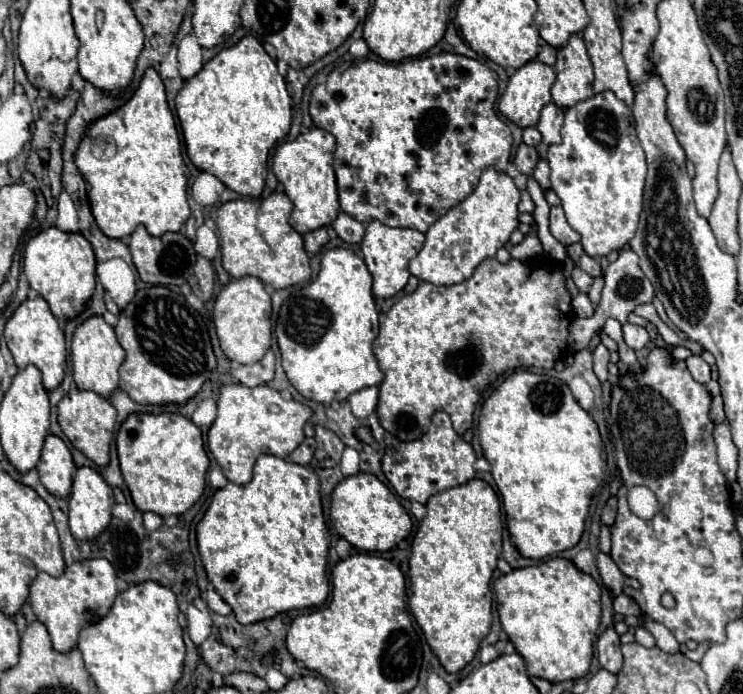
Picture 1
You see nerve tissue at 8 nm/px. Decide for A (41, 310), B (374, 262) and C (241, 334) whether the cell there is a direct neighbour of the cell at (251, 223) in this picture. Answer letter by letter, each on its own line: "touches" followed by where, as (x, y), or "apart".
A: apart
B: apart
C: touches (257, 278)

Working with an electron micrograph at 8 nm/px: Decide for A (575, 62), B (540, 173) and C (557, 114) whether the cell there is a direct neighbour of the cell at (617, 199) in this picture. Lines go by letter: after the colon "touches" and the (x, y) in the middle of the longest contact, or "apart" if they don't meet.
A: touches (579, 102)
B: touches (550, 173)
C: touches (560, 130)

